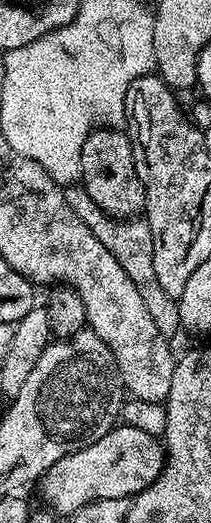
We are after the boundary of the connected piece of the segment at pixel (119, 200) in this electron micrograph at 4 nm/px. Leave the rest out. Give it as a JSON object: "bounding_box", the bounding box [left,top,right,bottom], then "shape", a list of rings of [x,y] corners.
{"bounding_box":[79,126,147,219],"shape":[[[101,126],[91,131],[89,137],[85,137],[85,145],[81,145],[79,173],[81,185],[105,214],[115,219],[133,219],[144,214],[147,202],[141,177],[137,177],[131,139],[123,133],[113,127]]]}

